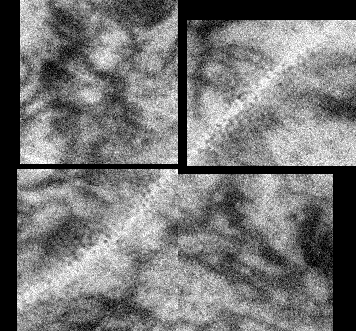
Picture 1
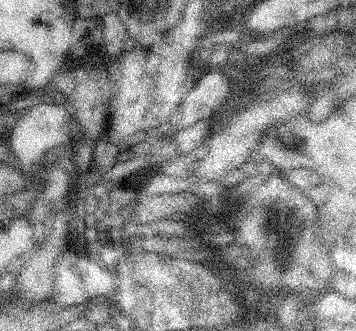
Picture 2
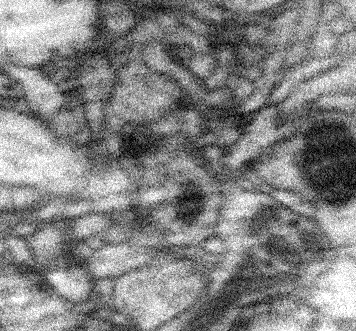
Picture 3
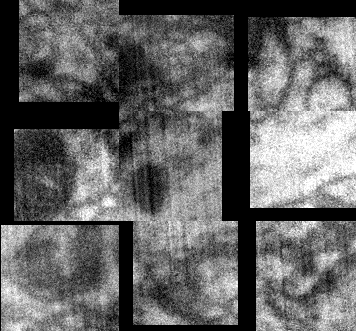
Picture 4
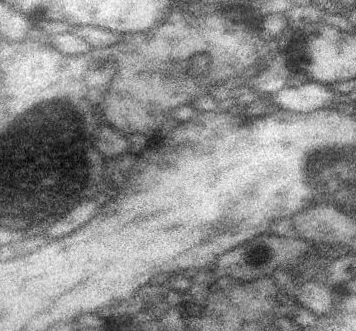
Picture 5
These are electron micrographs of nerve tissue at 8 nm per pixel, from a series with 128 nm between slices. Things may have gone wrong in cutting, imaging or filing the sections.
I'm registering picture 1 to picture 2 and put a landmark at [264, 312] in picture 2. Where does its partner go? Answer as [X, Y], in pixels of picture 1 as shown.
[248, 306]

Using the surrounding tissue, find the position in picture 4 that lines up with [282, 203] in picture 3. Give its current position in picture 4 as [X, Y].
[87, 214]

